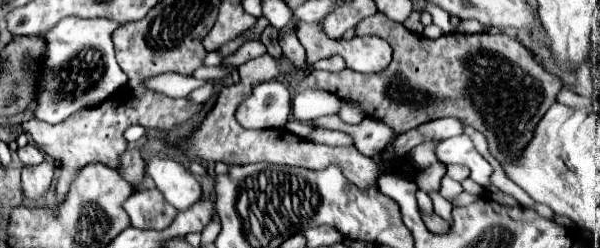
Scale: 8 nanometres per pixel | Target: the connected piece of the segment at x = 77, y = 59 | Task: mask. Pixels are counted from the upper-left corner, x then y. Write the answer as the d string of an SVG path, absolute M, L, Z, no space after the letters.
M69 17L45 33L47 47L45 47L45 55L43 55L43 61L39 67L39 83L37 83L37 91L35 91L37 103L33 109L35 119L45 121L45 123L61 123L81 109L99 105L109 95L113 95L117 89L125 87L127 75L117 65L115 53L113 53L111 33L115 29L117 29L117 23L109 23L109 19L75 19L75 17Z

